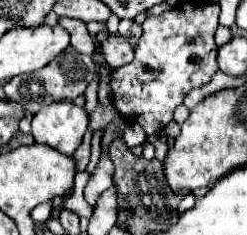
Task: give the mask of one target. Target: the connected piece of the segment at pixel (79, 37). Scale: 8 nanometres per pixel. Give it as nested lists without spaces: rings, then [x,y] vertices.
[[[60,18],[60,26],[70,32],[70,46],[74,46],[78,52],[86,56],[94,56],[94,40],[86,30],[86,24],[80,24],[78,20]]]

